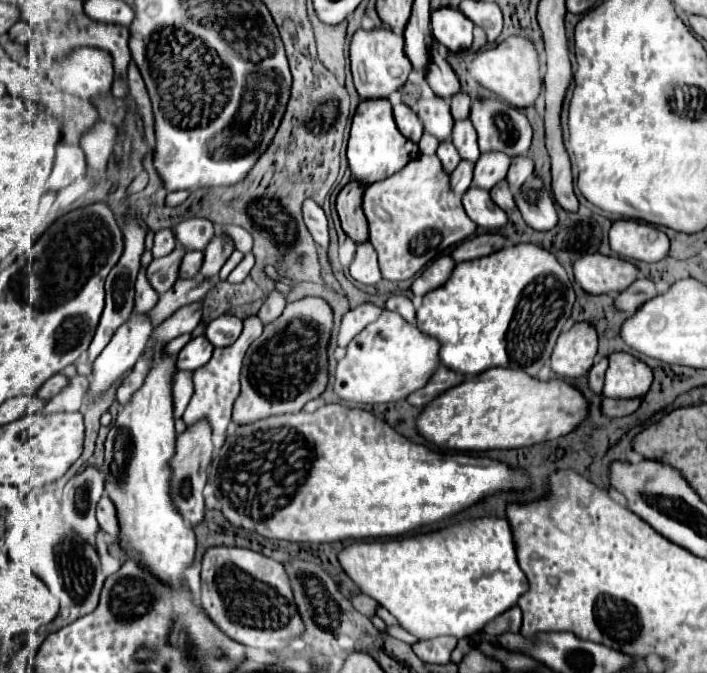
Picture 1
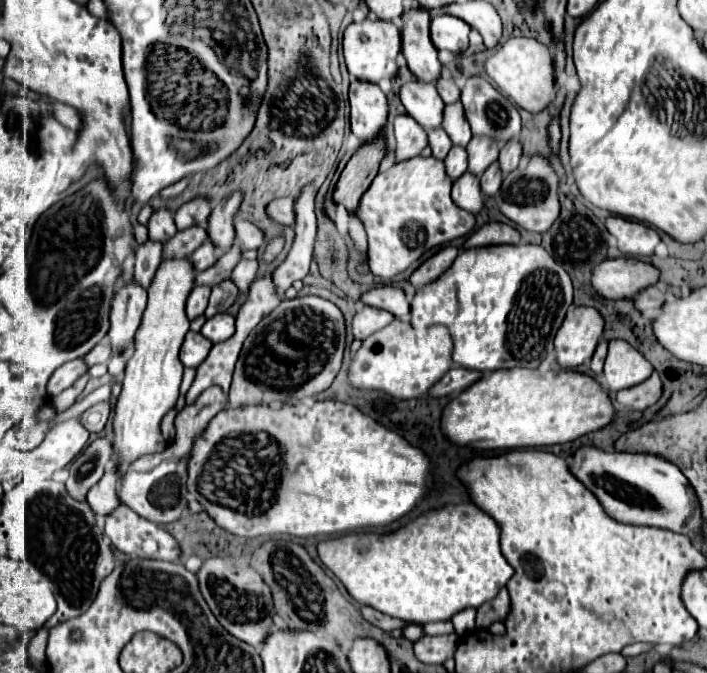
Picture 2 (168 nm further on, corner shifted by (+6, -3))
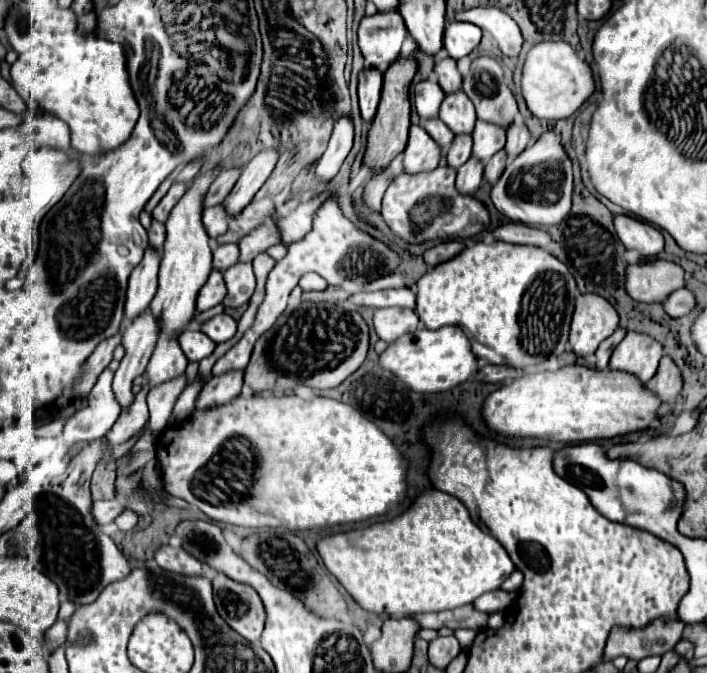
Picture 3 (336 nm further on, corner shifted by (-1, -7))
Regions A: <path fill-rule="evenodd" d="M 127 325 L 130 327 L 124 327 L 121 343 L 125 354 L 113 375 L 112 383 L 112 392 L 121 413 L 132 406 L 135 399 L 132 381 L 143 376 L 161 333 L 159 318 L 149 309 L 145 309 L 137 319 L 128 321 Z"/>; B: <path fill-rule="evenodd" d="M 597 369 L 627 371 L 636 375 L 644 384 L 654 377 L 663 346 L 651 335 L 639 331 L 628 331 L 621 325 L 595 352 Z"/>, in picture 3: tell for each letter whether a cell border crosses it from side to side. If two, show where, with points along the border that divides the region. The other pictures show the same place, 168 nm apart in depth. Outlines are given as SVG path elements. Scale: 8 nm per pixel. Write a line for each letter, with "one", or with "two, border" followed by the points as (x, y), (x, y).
A: one
B: two, border (626, 332), (609, 357), (609, 369)

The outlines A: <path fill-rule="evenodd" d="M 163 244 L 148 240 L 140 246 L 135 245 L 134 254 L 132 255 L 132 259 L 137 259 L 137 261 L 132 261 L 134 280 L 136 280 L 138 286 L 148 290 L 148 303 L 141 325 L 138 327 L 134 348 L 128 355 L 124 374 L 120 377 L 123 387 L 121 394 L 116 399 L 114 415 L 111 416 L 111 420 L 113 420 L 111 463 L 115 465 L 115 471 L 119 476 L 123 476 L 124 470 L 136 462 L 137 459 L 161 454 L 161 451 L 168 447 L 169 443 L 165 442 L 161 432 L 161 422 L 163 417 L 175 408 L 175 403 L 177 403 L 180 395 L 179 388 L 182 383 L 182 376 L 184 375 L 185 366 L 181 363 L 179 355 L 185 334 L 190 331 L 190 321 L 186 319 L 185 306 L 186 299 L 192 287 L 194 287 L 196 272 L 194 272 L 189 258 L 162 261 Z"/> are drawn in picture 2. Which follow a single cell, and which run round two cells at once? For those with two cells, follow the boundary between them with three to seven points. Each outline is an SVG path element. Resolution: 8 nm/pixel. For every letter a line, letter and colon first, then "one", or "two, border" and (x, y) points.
A: two, border (162, 261), (156, 268), (148, 290)

